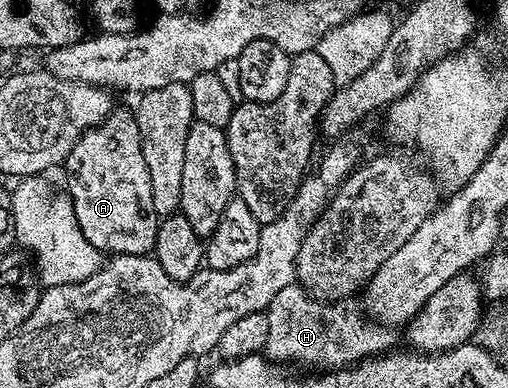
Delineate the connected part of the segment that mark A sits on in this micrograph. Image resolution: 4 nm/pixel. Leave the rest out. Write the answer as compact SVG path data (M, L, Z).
M113 108L106 120L81 135L65 159L62 172L68 176L66 192L72 199L76 222L86 243L94 246L101 255L143 257L155 250L158 218L150 192L150 171L146 171L146 158L142 156L142 139L138 135L136 114L131 108Z

